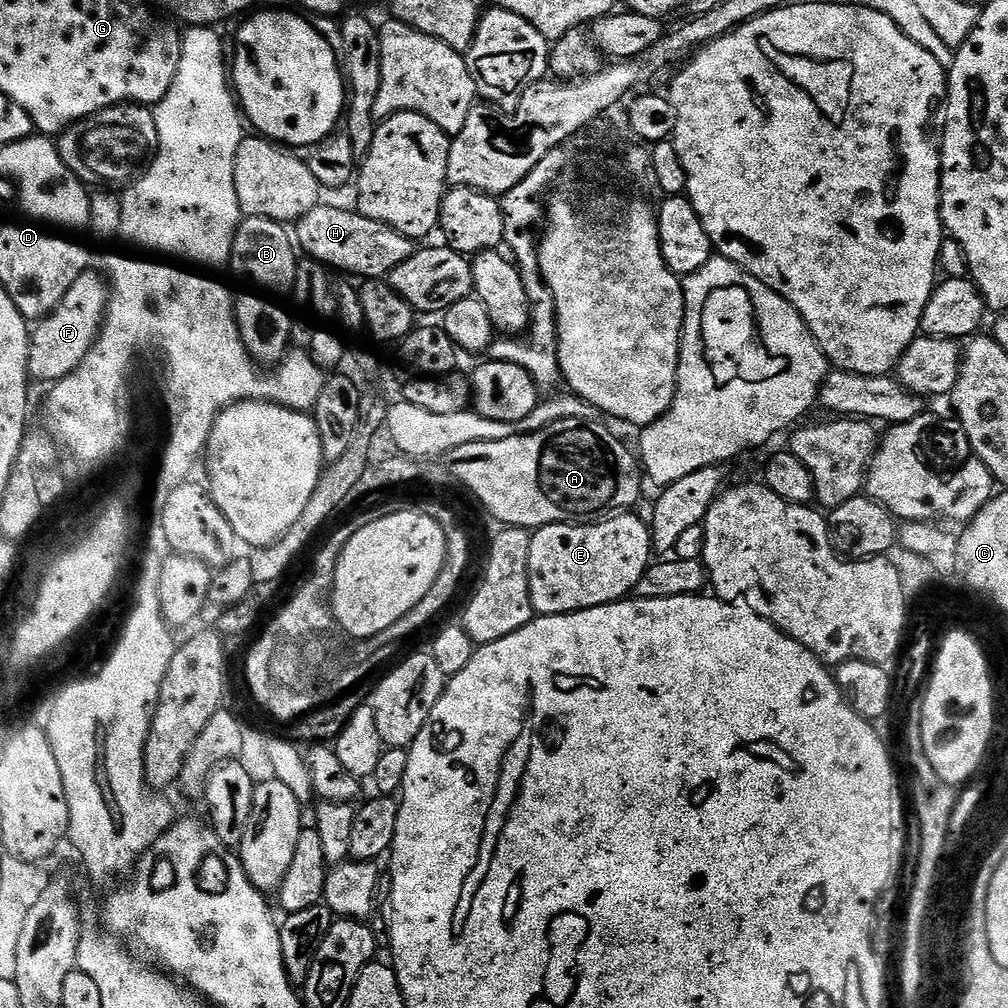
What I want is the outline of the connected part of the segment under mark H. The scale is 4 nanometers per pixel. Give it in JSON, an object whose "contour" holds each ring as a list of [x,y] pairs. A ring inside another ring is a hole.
{"contour":[[[327,202],[316,204],[310,214],[295,221],[294,240],[307,259],[315,260],[317,264],[332,270],[337,268],[340,274],[347,274],[352,278],[364,276],[360,278],[365,281],[387,277],[389,272],[406,262],[406,258],[410,258],[418,250],[417,241],[388,224],[366,218],[359,210],[352,209],[351,212],[348,208],[335,208]]]}

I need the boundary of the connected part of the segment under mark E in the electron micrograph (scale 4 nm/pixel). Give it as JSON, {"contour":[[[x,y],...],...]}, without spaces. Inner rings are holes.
{"contour":[[[617,514],[590,524],[548,524],[532,532],[530,542],[530,598],[533,613],[557,616],[614,604],[635,593],[642,574],[654,556],[652,534],[636,514]]]}

